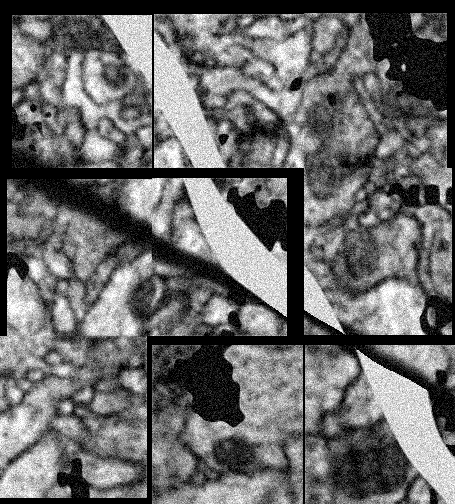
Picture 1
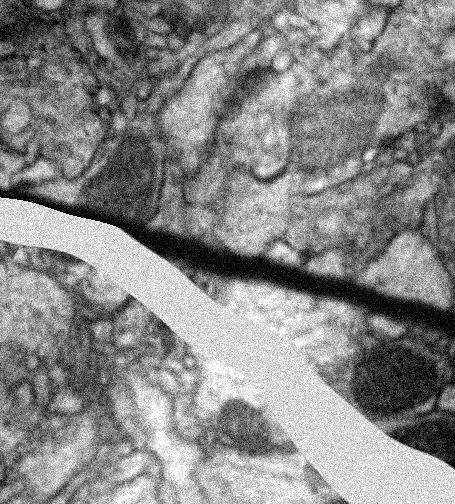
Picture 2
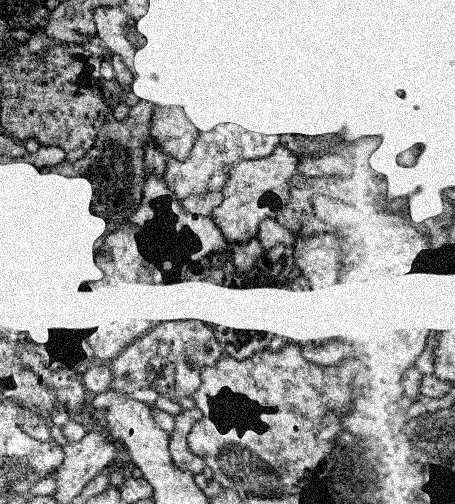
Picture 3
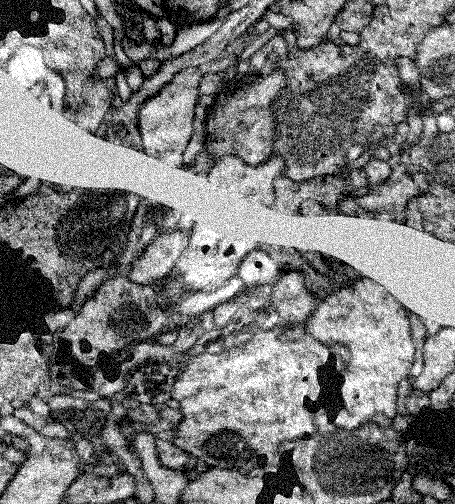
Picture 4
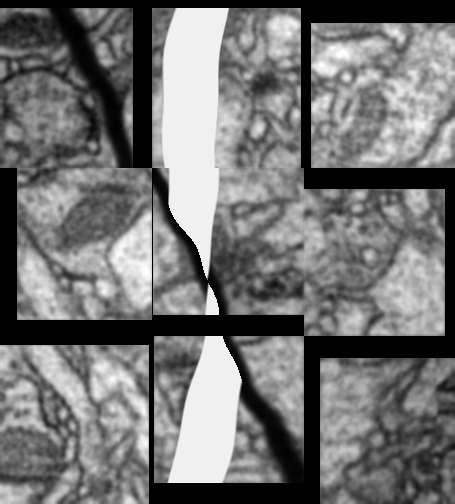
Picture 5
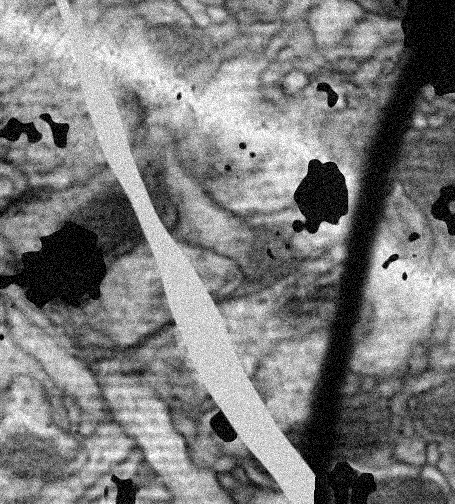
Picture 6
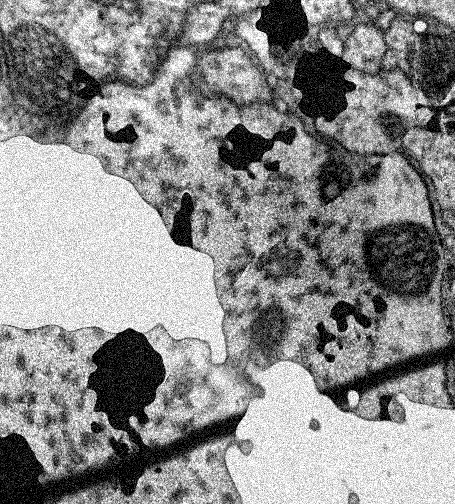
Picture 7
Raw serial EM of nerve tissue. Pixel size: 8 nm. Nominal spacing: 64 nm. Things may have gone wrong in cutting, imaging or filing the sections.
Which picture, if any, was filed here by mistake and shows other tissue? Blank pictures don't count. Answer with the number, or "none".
7

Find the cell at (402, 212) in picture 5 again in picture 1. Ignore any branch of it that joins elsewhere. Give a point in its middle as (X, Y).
(380, 200)

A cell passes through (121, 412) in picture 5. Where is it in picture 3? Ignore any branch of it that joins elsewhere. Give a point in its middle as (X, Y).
(84, 459)

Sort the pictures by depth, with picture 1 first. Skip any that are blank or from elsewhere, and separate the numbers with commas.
1, 4, 2, 3, 6, 5

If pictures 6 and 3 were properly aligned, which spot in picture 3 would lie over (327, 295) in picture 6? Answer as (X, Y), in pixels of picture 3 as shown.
(267, 280)

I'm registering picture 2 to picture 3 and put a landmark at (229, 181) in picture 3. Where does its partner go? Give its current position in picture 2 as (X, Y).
(240, 203)

